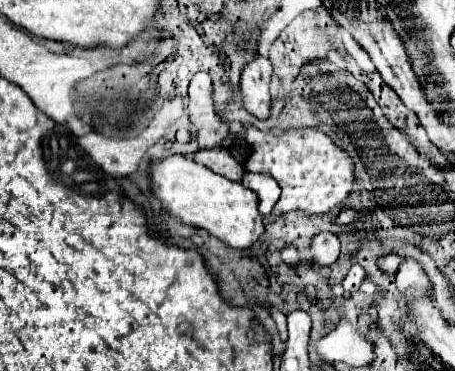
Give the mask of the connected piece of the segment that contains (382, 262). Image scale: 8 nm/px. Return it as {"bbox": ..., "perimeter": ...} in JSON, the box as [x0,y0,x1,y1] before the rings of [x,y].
{"bbox":[378,253,400,273],"perimeter":[[[390,253],[386,257],[380,257],[378,259],[378,265],[380,265],[380,269],[384,269],[388,273],[394,273],[398,269],[398,265],[400,265],[400,257],[394,255],[394,253]]]}

